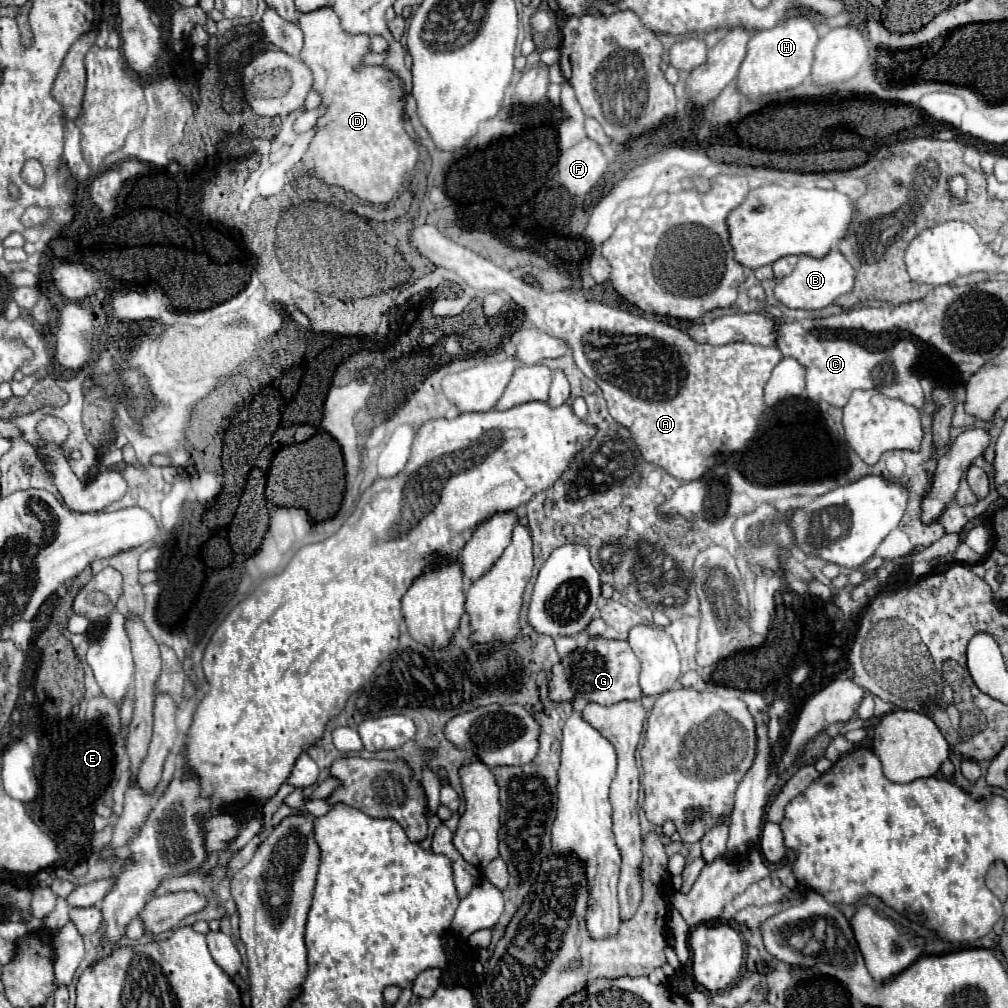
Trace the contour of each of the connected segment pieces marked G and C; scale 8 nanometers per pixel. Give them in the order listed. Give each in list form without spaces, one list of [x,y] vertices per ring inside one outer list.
[[[590,636],[552,668],[548,680],[548,698],[560,704],[572,702],[580,696],[586,702],[596,702],[600,706],[610,706],[622,700],[640,700],[642,692],[638,686],[638,672],[640,662],[626,640]]]
[[[786,322],[782,328],[782,340],[778,348],[788,358],[800,362],[806,370],[806,396],[812,402],[828,402],[834,408],[842,408],[854,390],[878,390],[884,396],[900,398],[914,408],[924,408],[926,398],[920,386],[920,380],[912,374],[916,360],[916,346],[910,340],[900,340],[894,348],[884,352],[868,352],[864,346],[850,340],[822,340],[816,338],[810,330],[804,330],[798,322]]]

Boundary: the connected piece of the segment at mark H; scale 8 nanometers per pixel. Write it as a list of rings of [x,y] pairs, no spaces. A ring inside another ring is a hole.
[[[794,16],[782,20],[776,28],[754,32],[748,42],[746,58],[742,60],[736,86],[748,100],[758,100],[768,94],[778,94],[796,88],[810,74],[810,64],[814,60],[814,48],[818,44],[816,26],[804,18]]]

